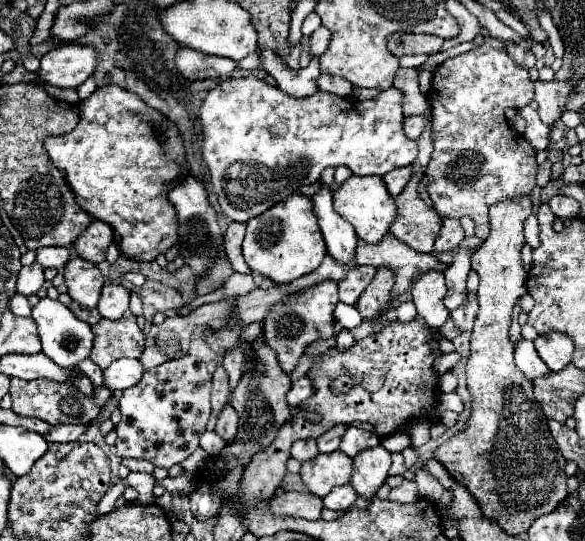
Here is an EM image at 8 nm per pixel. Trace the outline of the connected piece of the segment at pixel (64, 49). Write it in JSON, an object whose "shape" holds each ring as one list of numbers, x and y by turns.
{"shape":[[65,44,41,58,39,78,59,88,77,88,93,74,95,66,97,50,93,46]]}

